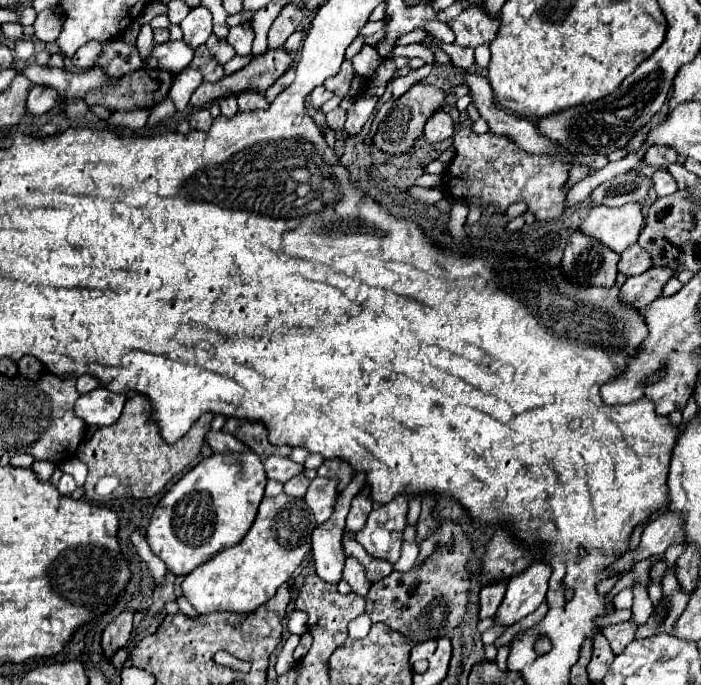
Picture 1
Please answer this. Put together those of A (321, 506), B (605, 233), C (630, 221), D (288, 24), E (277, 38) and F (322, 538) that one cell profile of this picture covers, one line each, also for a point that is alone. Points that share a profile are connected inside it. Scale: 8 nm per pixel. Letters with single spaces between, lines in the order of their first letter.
A
B C
D E
F

